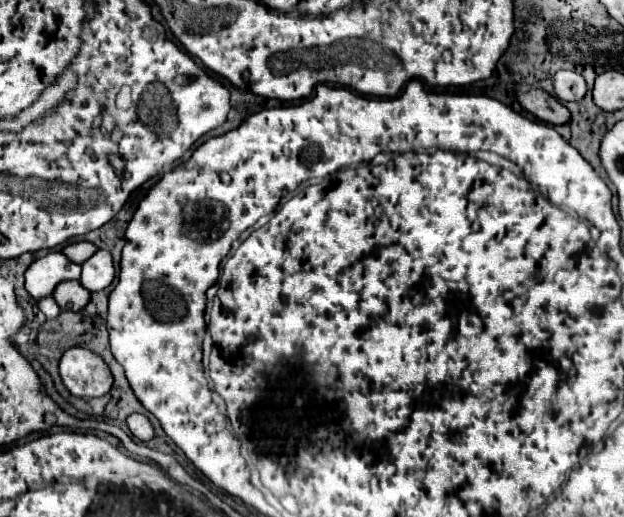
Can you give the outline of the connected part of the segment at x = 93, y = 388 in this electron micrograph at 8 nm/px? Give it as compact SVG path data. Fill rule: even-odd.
M75 346L65 350L59 360L63 386L77 398L99 398L113 386L109 366L95 352Z

